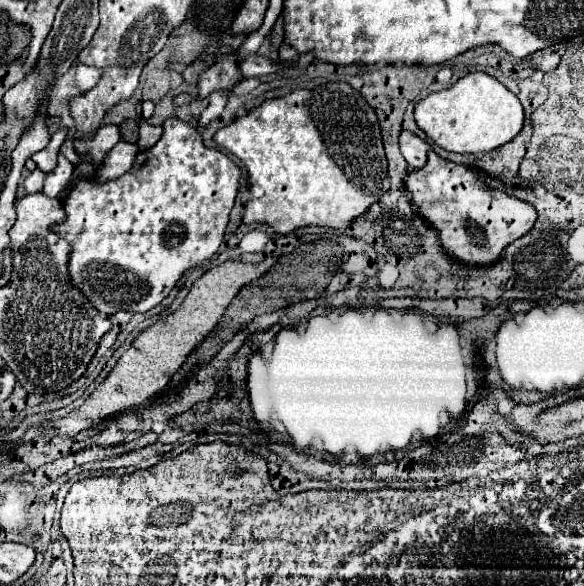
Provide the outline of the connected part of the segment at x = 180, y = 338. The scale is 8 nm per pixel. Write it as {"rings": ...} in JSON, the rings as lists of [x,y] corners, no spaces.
{"rings":[[[267,258],[265,262],[259,262],[259,264],[245,264],[245,262],[227,260],[225,264],[205,272],[193,284],[193,288],[191,288],[189,296],[185,298],[185,302],[181,304],[181,308],[175,314],[159,320],[151,328],[143,330],[139,334],[139,338],[135,338],[131,348],[119,358],[119,362],[115,364],[111,374],[105,378],[105,382],[83,402],[83,406],[77,408],[75,412],[67,414],[61,420],[47,422],[51,426],[49,430],[55,430],[59,434],[73,438],[81,430],[97,426],[105,418],[111,418],[111,416],[121,414],[125,410],[131,410],[131,408],[139,406],[141,402],[159,394],[167,386],[167,382],[173,378],[173,374],[179,372],[179,368],[187,360],[187,356],[219,324],[223,312],[227,310],[231,300],[237,296],[237,292],[243,286],[247,286],[251,280],[269,272],[269,268],[273,268],[275,262],[277,262],[275,258]]]}

